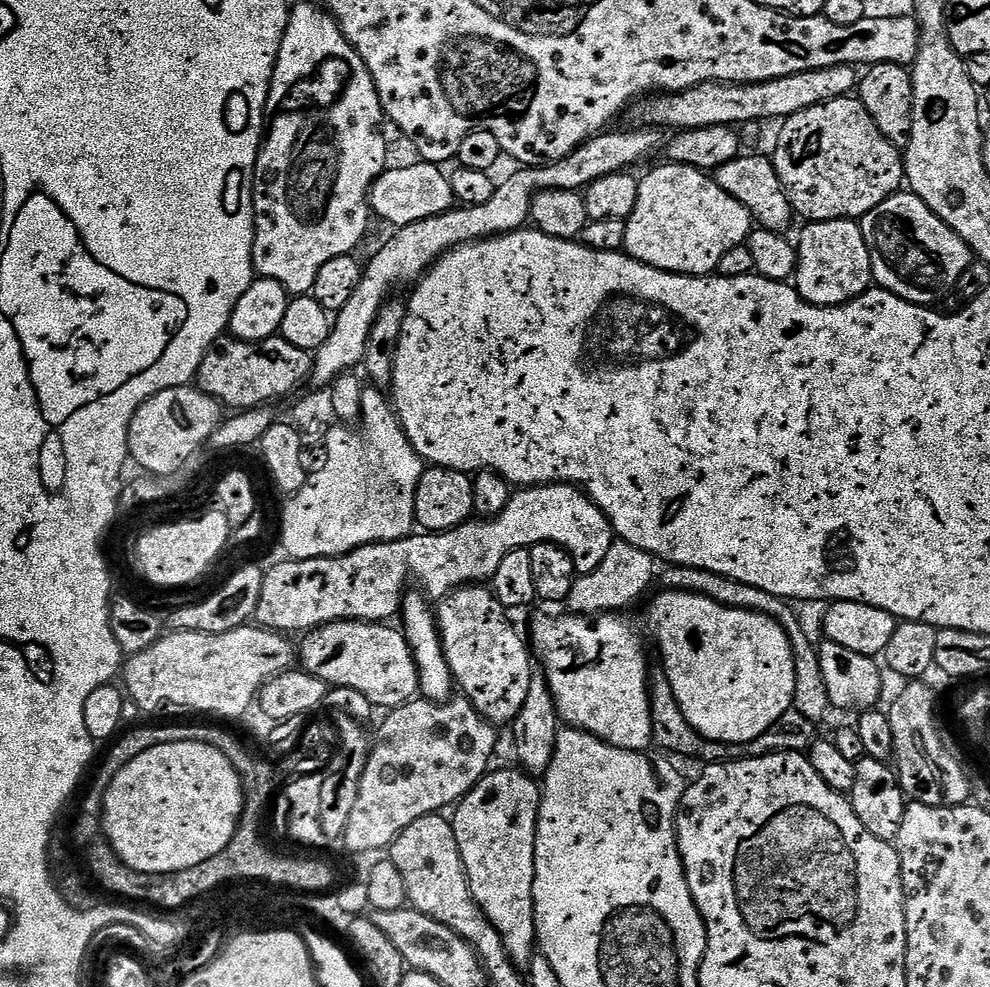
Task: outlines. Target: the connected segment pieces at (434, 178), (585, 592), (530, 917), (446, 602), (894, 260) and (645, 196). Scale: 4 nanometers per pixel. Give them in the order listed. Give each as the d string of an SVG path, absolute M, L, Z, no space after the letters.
M419 162L406 169L389 167L375 182L368 192L368 206L373 217L376 216L393 229L422 222L422 218L434 218L446 214L457 207L456 195L448 181L449 173L439 164Z
M613 542L602 566L598 570L577 575L566 601L567 607L576 614L616 614L627 604L632 604L652 584L658 572L657 561L646 550L623 542Z
M519 767L489 771L455 805L450 819L454 838L458 838L458 850L462 854L464 872L468 876L470 894L480 913L492 926L504 943L506 954L517 969L527 969L538 948L536 919L534 918L534 850L536 849L536 814L540 811L541 785Z
M484 586L454 588L435 605L434 611L436 626L440 629L442 650L450 666L455 687L464 691L461 692L463 699L469 700L474 710L478 710L478 714L485 716L491 724L511 725L512 719L526 702L526 694L530 694L530 682L534 679L534 672L529 647L526 644L524 646L519 634L512 629L512 624L508 621L509 613L496 601L492 591Z
M901 190L890 198L886 198L886 202L874 206L874 210L870 210L866 215L861 216L858 223L862 234L865 236L866 246L869 247L873 281L879 287L885 288L886 291L892 292L895 296L901 296L903 300L908 300L912 304L923 304L925 306L935 305L935 300L939 296L940 299L947 297L948 293L955 288L958 278L962 278L962 274L966 274L966 270L972 265L974 257L971 250L966 246L966 242L962 242L962 238L958 238L958 234L954 234L954 230L950 230L950 226L946 226L946 222L942 222L942 218L938 218L938 214L934 214L934 210L930 210L930 206L926 206L926 202L922 202L922 198L918 198L911 190Z
M664 162L661 168L656 168L653 172L648 172L638 183L638 202L634 202L634 210L626 221L626 242L623 251L632 256L638 262L642 262L646 266L654 266L663 272L674 272L678 276L710 276L716 272L718 262L722 262L722 254L726 254L726 250L734 250L741 247L747 241L748 235L752 232L754 221L750 213L746 210L746 206L742 206L742 202L735 200L730 194L726 194L726 190L722 190L722 186L716 184L715 179L707 171L699 168L691 168L685 164L673 164Z

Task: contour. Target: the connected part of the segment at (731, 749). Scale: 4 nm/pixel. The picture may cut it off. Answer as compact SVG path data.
M671 565L661 571L665 589L677 591L696 591L722 605L730 605L732 608L746 608L752 611L758 611L779 621L783 626L784 632L791 642L791 650L794 654L794 698L792 703L795 710L782 714L774 722L774 726L760 735L757 739L742 745L718 743L715 740L708 740L698 734L693 727L686 722L685 715L681 708L676 704L673 688L668 682L667 676L662 672L650 680L649 700L651 702L651 732L652 741L655 747L660 747L670 753L669 755L682 756L684 758L694 758L702 760L704 764L724 763L728 760L739 760L743 757L766 756L770 752L802 752L807 753L812 744L818 739L816 728L808 720L820 720L827 712L830 712L828 702L828 691L826 682L822 678L822 666L820 665L820 653L817 645L812 642L805 630L802 628L793 608L787 601L779 596L774 596L768 591L758 590L757 587L746 583L740 583L734 579L728 579L724 575L714 574L712 571L698 570L692 567L682 567L680 565Z

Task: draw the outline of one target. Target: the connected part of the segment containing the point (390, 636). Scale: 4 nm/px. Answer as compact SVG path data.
M339 620L313 629L301 640L301 669L333 687L358 691L373 707L391 710L407 704L419 693L417 666L401 629L375 621Z

